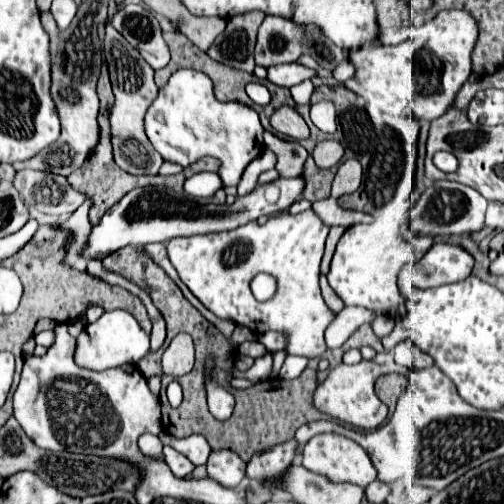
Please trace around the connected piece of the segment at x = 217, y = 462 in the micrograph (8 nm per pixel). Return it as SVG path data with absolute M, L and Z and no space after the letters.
M212 451L206 463L208 477L224 487L238 487L244 479L244 461L230 451Z

